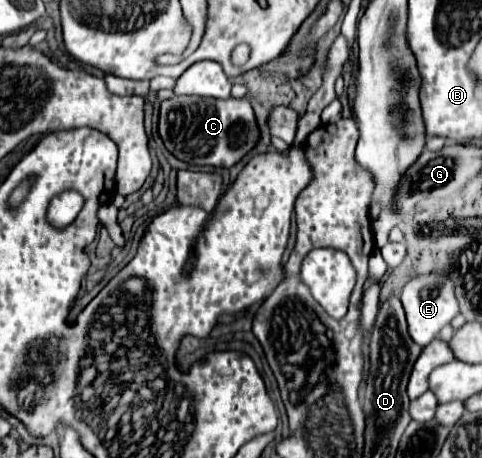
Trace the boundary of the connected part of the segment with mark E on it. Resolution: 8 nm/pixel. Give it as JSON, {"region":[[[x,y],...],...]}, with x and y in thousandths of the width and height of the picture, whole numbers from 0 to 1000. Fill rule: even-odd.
{"region":[[[888,598],[876,607],[859,607],[855,616],[842,620],[842,633],[834,633],[834,668],[842,677],[842,699],[846,699],[846,725],[851,738],[867,755],[892,751],[909,725],[934,707],[934,699],[950,686],[950,655],[942,646],[942,624],[934,611],[925,611],[921,598]]]}

